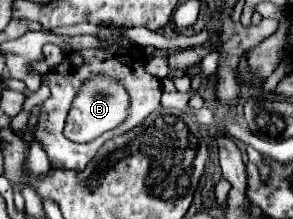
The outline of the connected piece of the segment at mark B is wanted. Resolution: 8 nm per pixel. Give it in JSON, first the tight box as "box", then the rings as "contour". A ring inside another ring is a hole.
{"box":[64,75,128,141],"contour":[[[96,75],[90,81],[86,81],[80,89],[80,93],[76,95],[72,109],[68,113],[66,119],[66,127],[64,127],[64,135],[72,141],[92,141],[98,135],[102,135],[104,131],[110,131],[112,127],[120,125],[126,117],[126,109],[128,109],[128,93],[124,91],[124,87],[114,81],[112,77],[104,77],[104,75]]]}

